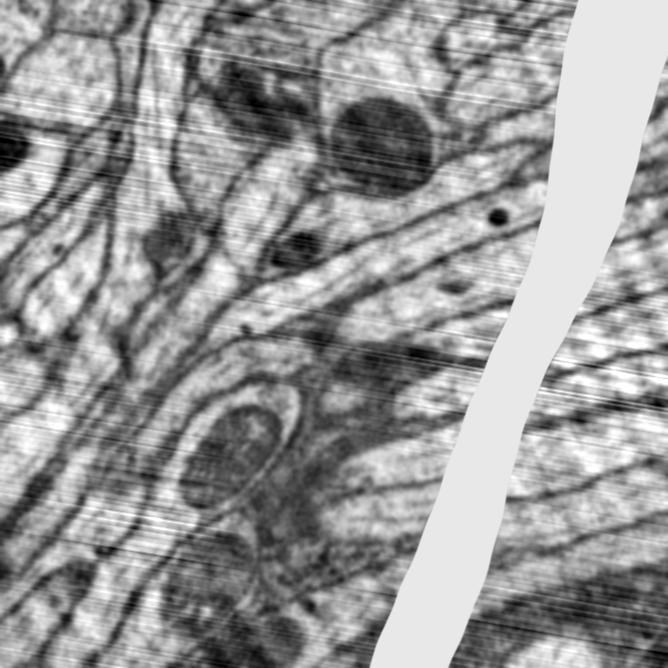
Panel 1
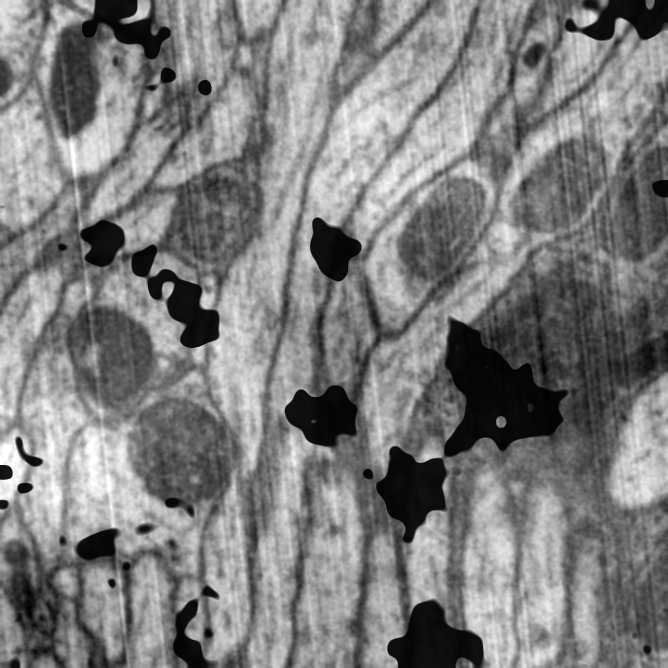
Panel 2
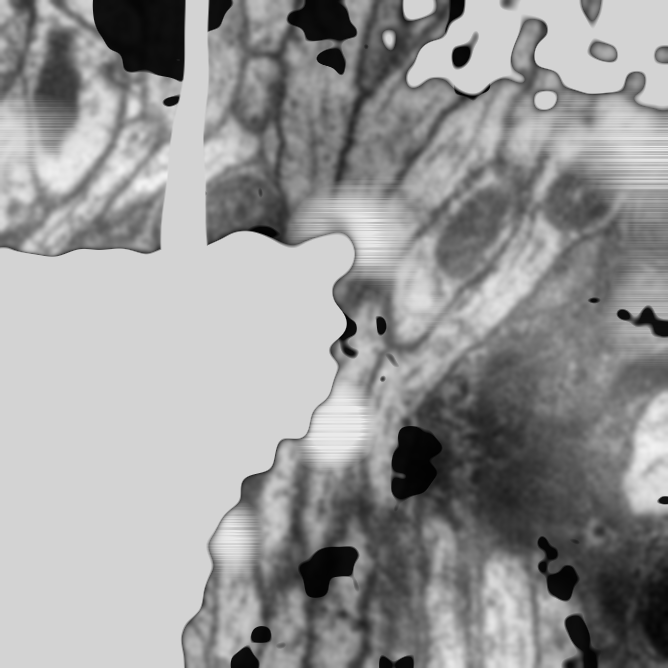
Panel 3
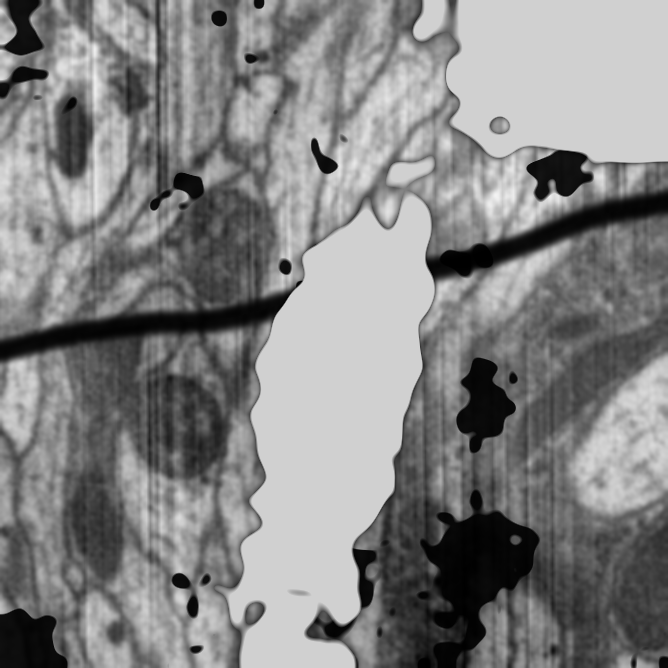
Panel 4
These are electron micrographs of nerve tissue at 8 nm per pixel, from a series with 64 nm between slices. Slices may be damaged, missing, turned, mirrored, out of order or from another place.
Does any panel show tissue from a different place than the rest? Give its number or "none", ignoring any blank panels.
none

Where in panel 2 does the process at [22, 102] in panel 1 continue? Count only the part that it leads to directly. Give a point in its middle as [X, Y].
[16, 178]

